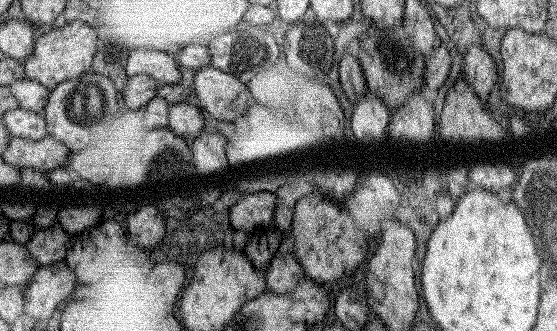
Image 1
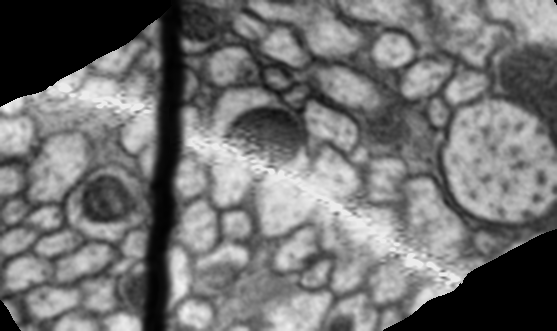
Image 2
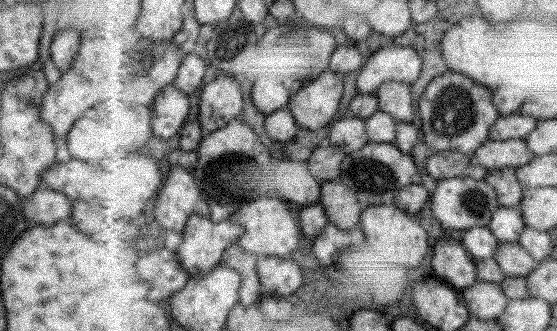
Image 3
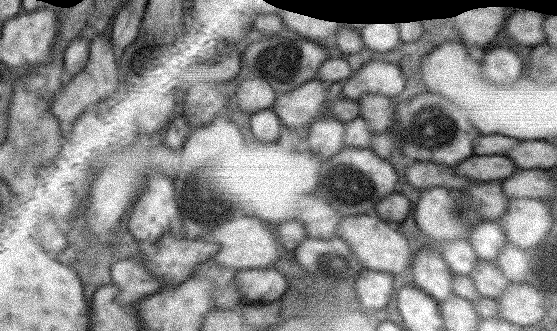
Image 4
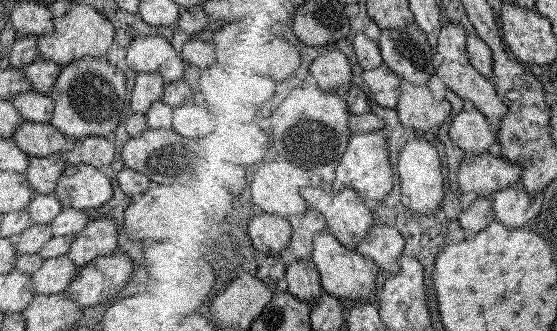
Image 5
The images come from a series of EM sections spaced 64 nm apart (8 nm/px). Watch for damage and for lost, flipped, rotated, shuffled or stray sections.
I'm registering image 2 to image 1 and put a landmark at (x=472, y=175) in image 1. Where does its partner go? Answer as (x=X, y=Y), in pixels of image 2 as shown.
(x=448, y=102)

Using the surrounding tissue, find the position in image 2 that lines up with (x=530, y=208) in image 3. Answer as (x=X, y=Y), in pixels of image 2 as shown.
(x=92, y=325)

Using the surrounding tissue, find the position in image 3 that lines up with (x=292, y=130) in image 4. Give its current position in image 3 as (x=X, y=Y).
(x=308, y=129)

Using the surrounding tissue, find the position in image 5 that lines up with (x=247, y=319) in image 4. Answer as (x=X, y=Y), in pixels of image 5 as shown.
(x=281, y=270)

